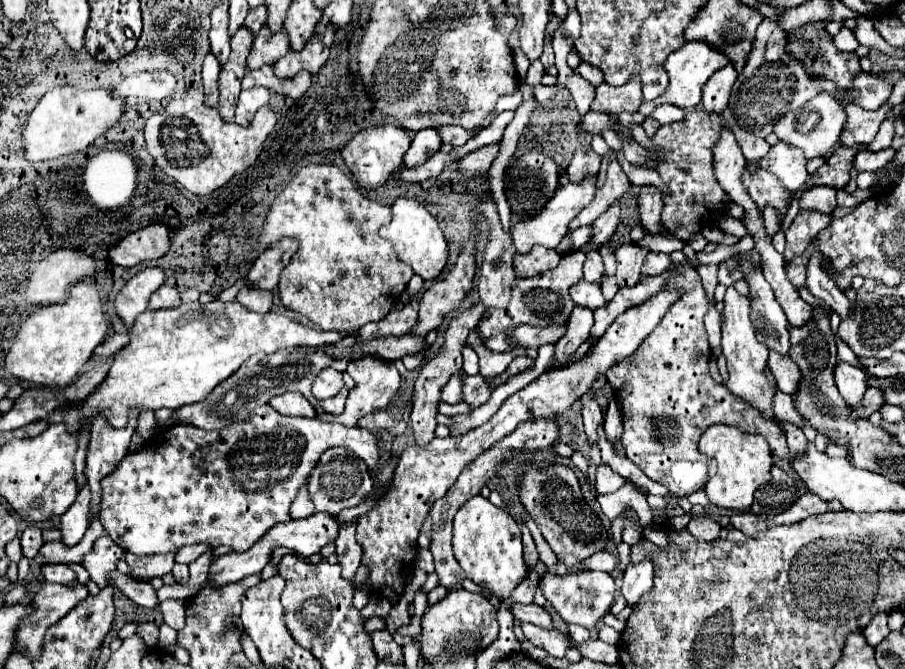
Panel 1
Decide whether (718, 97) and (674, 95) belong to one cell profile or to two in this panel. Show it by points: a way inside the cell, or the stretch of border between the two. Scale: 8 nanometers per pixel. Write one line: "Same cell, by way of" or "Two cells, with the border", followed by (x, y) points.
Two cells, with the border (702, 102), (702, 88), (705, 86), (705, 83), (711, 78), (711, 75), (714, 75), (719, 69), (722, 69), (730, 62)

